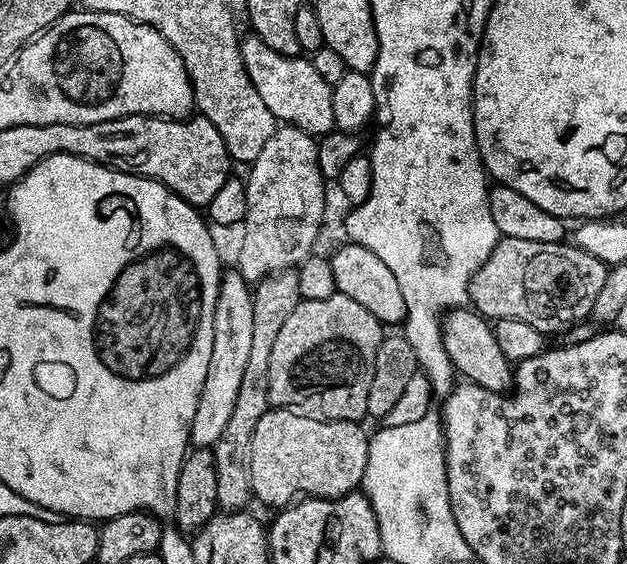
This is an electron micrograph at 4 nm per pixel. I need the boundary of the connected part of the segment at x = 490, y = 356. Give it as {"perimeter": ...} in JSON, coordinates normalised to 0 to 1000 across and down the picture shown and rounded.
{"perimeter":[[[745,543],[726,546],[707,560],[702,582],[711,626],[718,633],[722,652],[740,663],[738,670],[759,679],[769,690],[781,690],[791,700],[815,695],[820,686],[820,651],[812,644],[794,613],[794,598],[786,574]]]}

